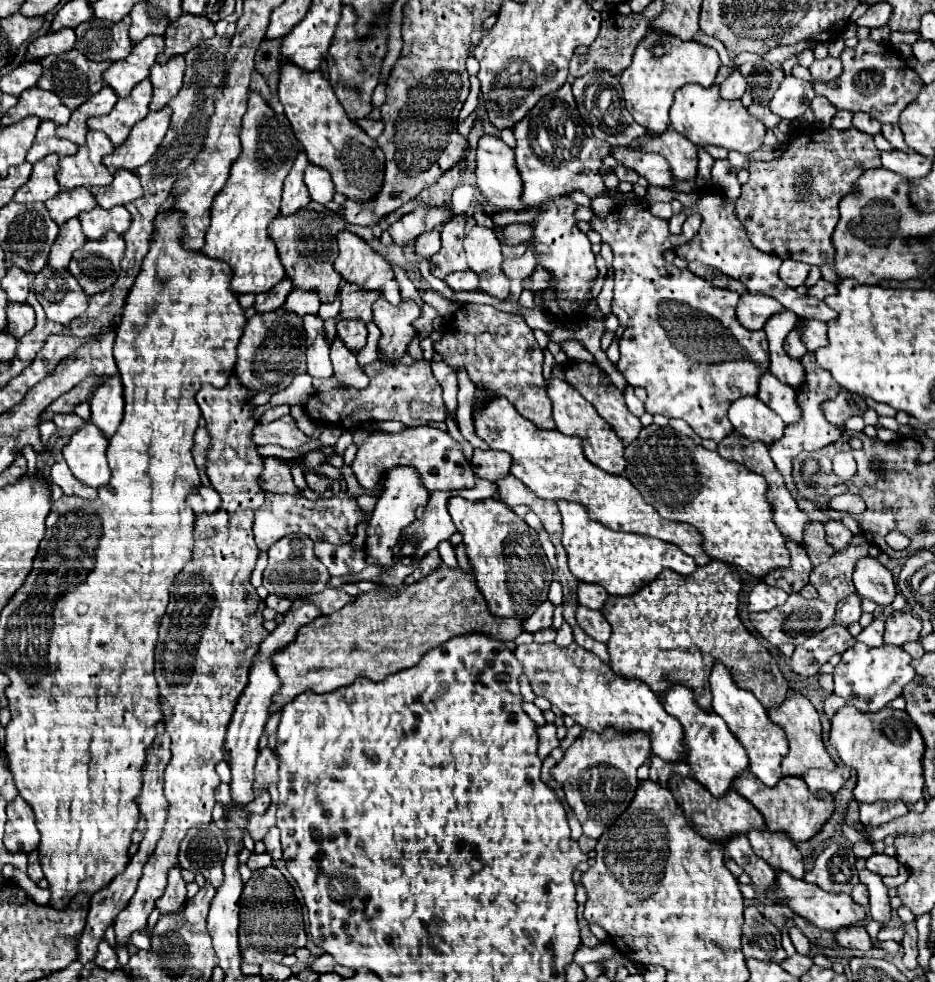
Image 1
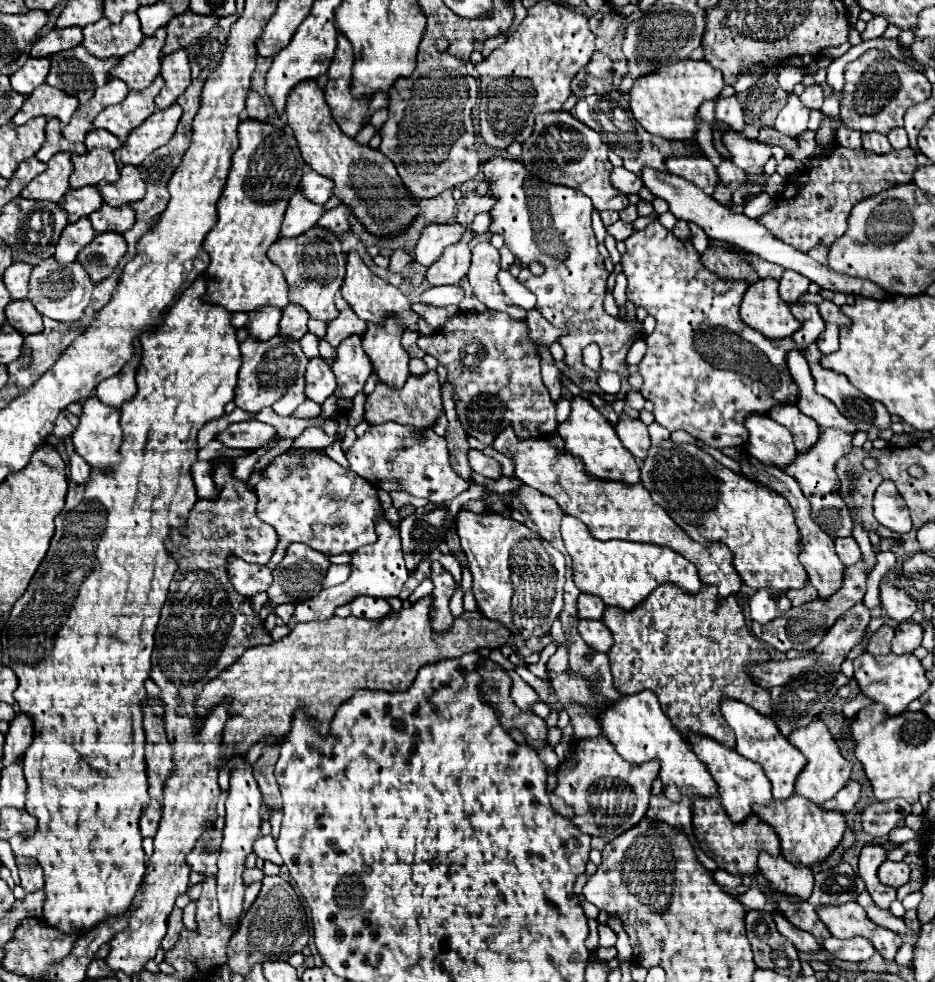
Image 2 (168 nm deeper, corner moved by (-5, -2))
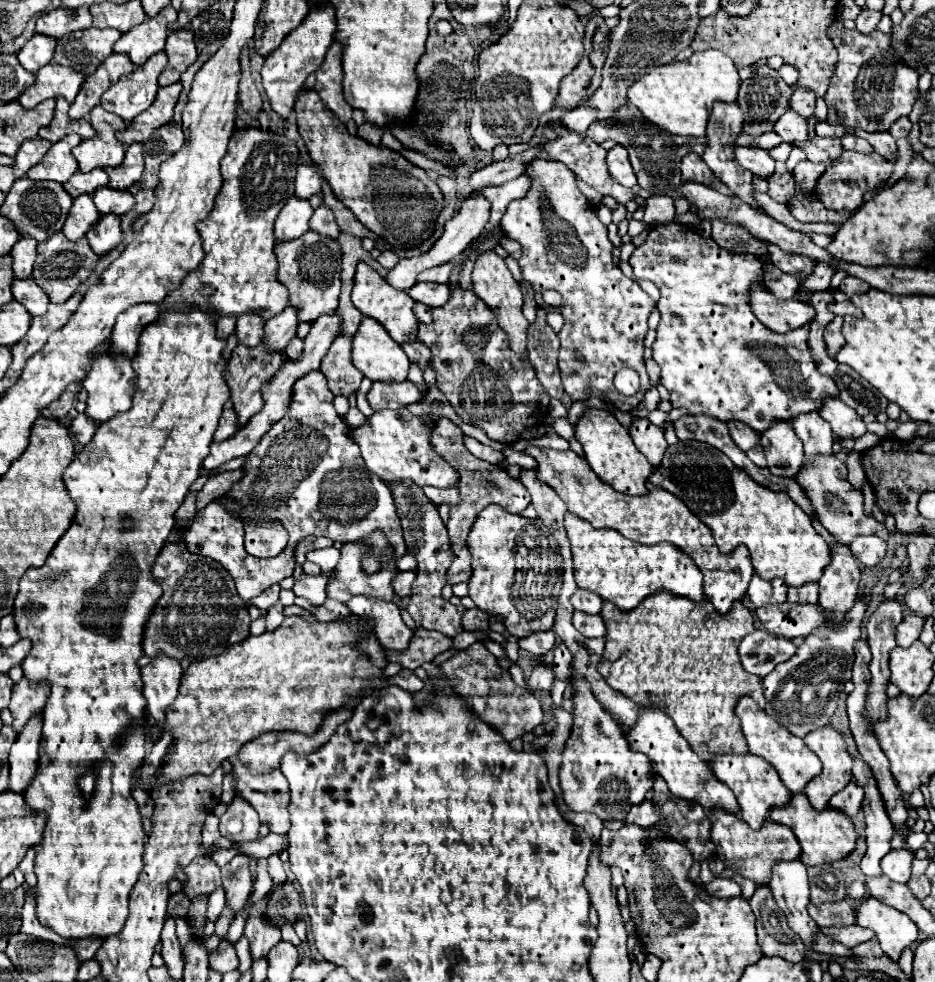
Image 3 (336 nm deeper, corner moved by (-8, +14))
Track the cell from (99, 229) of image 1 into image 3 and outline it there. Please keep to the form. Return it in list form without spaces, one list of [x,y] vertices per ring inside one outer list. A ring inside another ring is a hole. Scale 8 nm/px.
[[[108,186],[98,188],[92,198],[94,198],[94,204],[96,204],[100,214],[112,212],[112,214],[118,214],[118,216],[128,212],[136,202],[134,196],[128,190],[114,190],[114,188],[108,188]]]

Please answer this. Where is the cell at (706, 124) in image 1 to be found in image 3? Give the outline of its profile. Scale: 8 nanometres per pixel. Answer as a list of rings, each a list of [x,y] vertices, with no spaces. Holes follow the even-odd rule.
[[[736,148],[736,162],[750,170],[754,176],[768,180],[774,174],[774,160],[770,158],[770,154],[766,150],[760,148]]]

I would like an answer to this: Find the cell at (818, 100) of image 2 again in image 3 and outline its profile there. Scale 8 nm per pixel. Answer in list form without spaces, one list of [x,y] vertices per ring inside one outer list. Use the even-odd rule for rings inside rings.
[[[796,88],[796,90],[794,90],[794,96],[792,96],[792,100],[790,100],[790,108],[792,108],[796,114],[800,114],[802,118],[810,118],[812,112],[814,112],[814,102],[816,102],[814,92]]]

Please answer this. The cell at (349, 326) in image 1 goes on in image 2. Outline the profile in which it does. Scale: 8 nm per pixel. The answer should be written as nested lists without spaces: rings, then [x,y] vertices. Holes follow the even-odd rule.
[[[349,336],[337,346],[337,362],[333,374],[337,378],[339,398],[353,398],[363,390],[365,380],[371,374],[371,360],[361,346],[361,336]]]

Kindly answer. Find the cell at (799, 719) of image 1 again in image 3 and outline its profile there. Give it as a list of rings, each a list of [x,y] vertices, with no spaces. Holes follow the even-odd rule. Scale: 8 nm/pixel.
[[[830,726],[810,732],[804,738],[804,744],[812,748],[824,766],[822,774],[808,784],[804,794],[816,810],[824,810],[830,798],[852,780],[852,756],[846,752],[842,734]]]

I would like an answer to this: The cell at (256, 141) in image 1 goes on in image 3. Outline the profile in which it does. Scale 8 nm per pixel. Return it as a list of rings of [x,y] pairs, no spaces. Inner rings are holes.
[[[238,130],[230,138],[228,154],[220,160],[220,174],[222,174],[222,188],[214,200],[214,208],[206,220],[196,224],[202,246],[204,246],[204,260],[196,270],[192,270],[176,288],[168,292],[164,298],[166,308],[176,306],[180,312],[188,312],[192,308],[212,310],[216,316],[240,316],[246,312],[256,312],[264,320],[280,314],[288,306],[288,290],[280,286],[276,280],[276,256],[274,256],[274,220],[292,196],[292,184],[296,178],[298,168],[298,148],[284,136],[276,136],[270,130]]]

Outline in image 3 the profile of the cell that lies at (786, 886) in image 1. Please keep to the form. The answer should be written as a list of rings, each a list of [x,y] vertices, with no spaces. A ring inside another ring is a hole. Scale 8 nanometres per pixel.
[[[874,898],[864,900],[856,908],[856,924],[874,930],[884,954],[898,962],[904,948],[918,942],[918,928],[908,916],[892,906],[886,906]]]

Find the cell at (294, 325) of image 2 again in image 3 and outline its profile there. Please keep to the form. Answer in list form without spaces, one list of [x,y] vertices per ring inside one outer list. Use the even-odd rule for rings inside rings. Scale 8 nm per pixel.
[[[286,308],[280,316],[274,316],[272,320],[268,320],[264,324],[264,338],[262,344],[266,346],[266,350],[272,352],[282,352],[286,348],[286,344],[290,342],[290,338],[296,336],[296,308]]]

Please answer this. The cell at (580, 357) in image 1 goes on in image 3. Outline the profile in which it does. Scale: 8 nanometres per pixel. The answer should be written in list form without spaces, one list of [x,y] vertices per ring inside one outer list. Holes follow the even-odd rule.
[[[534,160],[526,172],[532,178],[530,194],[526,194],[520,200],[514,200],[500,226],[504,234],[512,240],[516,240],[522,246],[522,258],[520,268],[524,274],[524,280],[534,288],[536,304],[544,310],[558,310],[564,316],[564,328],[560,330],[560,372],[562,372],[562,384],[566,394],[572,398],[572,402],[586,400],[586,394],[594,394],[602,402],[614,404],[622,412],[634,410],[642,400],[644,394],[650,390],[650,380],[644,366],[644,336],[648,332],[648,316],[654,310],[656,302],[632,280],[622,274],[622,270],[612,260],[612,242],[608,240],[606,226],[598,220],[594,206],[584,198],[584,194],[576,186],[576,176],[572,170],[568,170],[564,164],[558,164],[554,160]],[[544,290],[556,290],[562,294],[560,306],[548,306],[542,302]],[[622,368],[634,368],[640,374],[642,386],[636,396],[620,396],[620,392],[614,388],[614,374]]]

